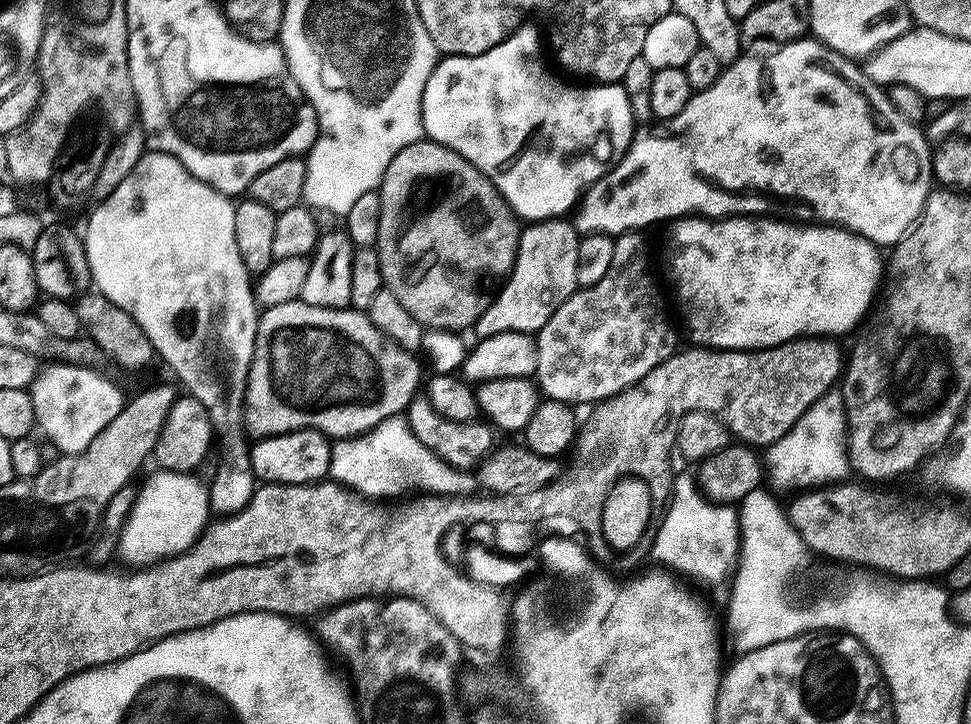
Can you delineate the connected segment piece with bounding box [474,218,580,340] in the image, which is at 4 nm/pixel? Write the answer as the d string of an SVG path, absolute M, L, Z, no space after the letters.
M553 218L529 223L521 231L516 263L503 281L504 289L495 293L487 310L477 318L474 332L480 340L503 332L535 334L558 310L562 302L572 297L578 285L578 246L580 236L567 219Z

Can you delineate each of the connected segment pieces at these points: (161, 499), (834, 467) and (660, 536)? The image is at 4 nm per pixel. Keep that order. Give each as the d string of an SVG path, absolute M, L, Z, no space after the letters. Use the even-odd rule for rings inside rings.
M156 470L144 485L139 485L128 521L120 534L119 555L124 555L128 564L155 566L161 561L187 553L200 539L209 523L208 516L208 484L199 475Z
M829 390L824 396L818 398L808 409L802 418L786 433L778 442L767 445L768 468L766 464L766 476L772 479L776 488L800 488L799 490L816 490L821 486L840 482L850 472L850 461L846 447L846 433L848 429L848 418L844 408L844 398L839 391Z
M691 474L673 477L673 492L665 507L651 555L673 571L698 575L704 580L720 581L737 565L740 549L738 512L733 505L710 503Z

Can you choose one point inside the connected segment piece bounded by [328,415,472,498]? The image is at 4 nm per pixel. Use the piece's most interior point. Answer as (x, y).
(388, 459)

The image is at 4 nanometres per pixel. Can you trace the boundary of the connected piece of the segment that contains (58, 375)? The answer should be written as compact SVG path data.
M52 362L44 369L37 371L33 375L30 391L34 402L34 414L39 431L44 431L52 439L52 444L60 454L71 454L73 452L85 452L98 438L98 434L105 428L113 418L120 413L122 399L120 400L120 388L112 381L100 373L92 366L81 366L67 362Z

